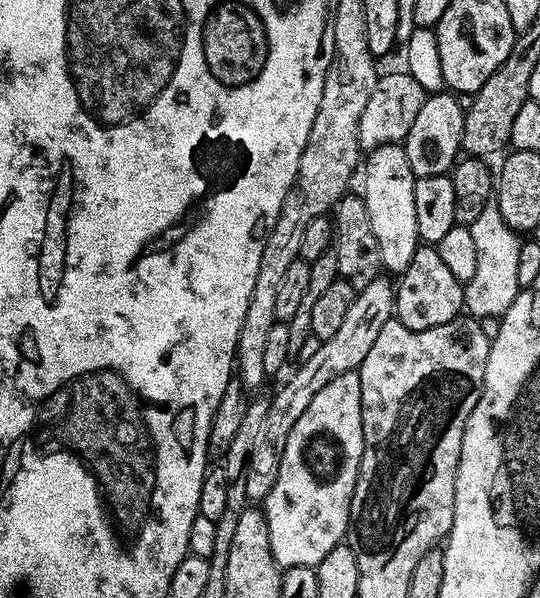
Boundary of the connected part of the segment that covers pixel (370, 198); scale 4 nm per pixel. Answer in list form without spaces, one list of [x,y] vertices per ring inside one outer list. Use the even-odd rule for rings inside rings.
[[[383,144],[371,149],[363,161],[362,176],[363,172],[362,195],[370,214],[370,226],[374,226],[374,238],[378,238],[383,271],[399,274],[406,270],[406,266],[410,266],[410,258],[414,258],[421,243],[418,221],[414,215],[414,186],[417,176],[414,170],[410,170],[410,158],[406,158],[406,150],[400,144]]]

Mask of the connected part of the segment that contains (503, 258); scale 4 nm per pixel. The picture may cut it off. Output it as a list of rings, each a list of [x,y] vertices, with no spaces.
[[[489,202],[486,210],[478,214],[478,222],[471,226],[474,234],[474,247],[478,249],[478,266],[474,270],[474,278],[464,285],[464,308],[472,318],[486,316],[503,316],[519,294],[521,286],[518,282],[518,258],[522,243],[521,233],[517,232],[494,202]]]

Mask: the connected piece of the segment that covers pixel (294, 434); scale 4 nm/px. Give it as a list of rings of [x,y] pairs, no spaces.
[[[359,371],[338,374],[332,382],[326,382],[310,406],[306,406],[302,418],[294,422],[290,438],[286,438],[286,450],[282,454],[282,466],[278,466],[278,482],[274,490],[262,502],[262,511],[269,524],[270,550],[274,562],[283,570],[294,566],[315,568],[348,535],[350,506],[358,482],[358,470],[362,462],[364,435],[362,434],[362,382]]]

